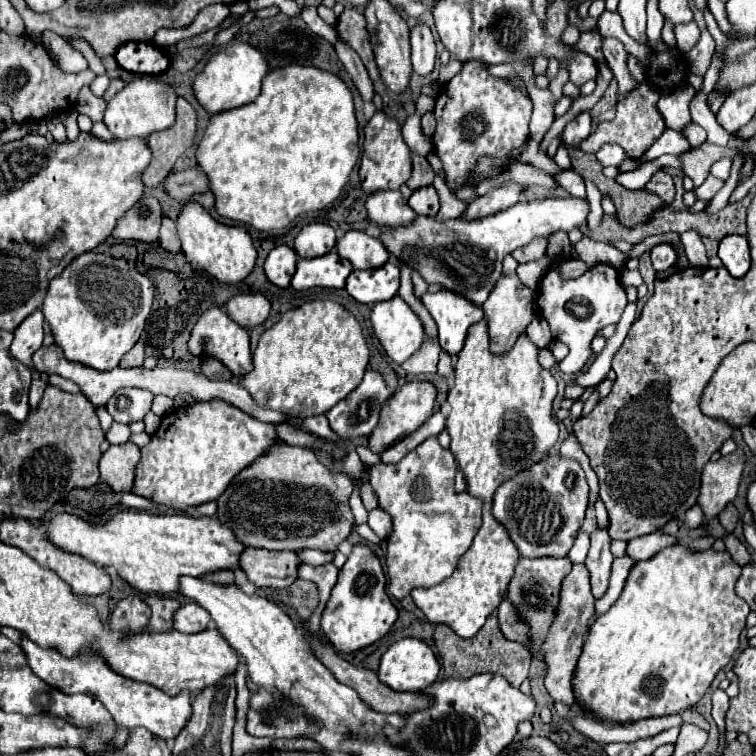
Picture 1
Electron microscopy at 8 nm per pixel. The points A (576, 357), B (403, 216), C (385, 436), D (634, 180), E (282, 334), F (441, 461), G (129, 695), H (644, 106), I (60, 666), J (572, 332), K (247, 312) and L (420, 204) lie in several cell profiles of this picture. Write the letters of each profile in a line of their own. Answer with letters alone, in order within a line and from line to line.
A J
B
C
D
E
F
G I
H
K
L

